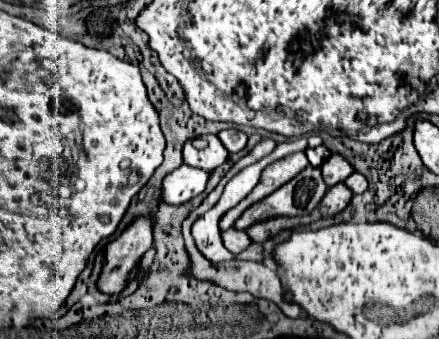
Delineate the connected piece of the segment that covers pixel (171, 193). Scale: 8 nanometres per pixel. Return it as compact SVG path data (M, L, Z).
M180 165L172 173L164 177L162 183L162 201L168 205L188 203L192 197L200 195L206 189L208 173L200 169L192 169L188 165Z

